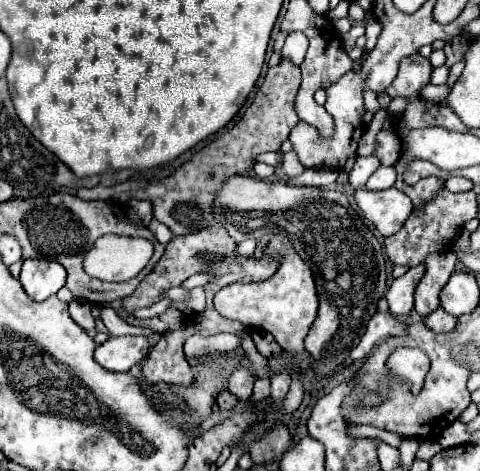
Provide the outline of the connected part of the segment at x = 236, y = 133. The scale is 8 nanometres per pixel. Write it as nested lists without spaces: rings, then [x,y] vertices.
[[[282,58],[278,66],[272,66],[264,78],[262,88],[258,88],[252,104],[244,110],[242,118],[238,120],[236,126],[228,128],[224,134],[220,134],[220,138],[212,140],[210,144],[206,144],[202,150],[198,150],[186,164],[182,164],[172,176],[162,178],[158,182],[150,182],[146,184],[146,188],[138,188],[134,190],[134,198],[142,198],[142,200],[150,200],[154,204],[154,218],[160,220],[162,224],[166,224],[174,236],[180,234],[192,234],[192,232],[200,232],[206,230],[208,226],[212,226],[212,208],[214,208],[214,198],[220,192],[220,186],[224,180],[228,180],[230,176],[236,174],[246,174],[252,166],[254,166],[254,158],[260,152],[278,152],[282,142],[290,136],[290,130],[296,126],[296,122],[300,120],[296,110],[294,110],[294,98],[298,94],[300,88],[300,68],[296,64],[292,64],[290,60]]]

